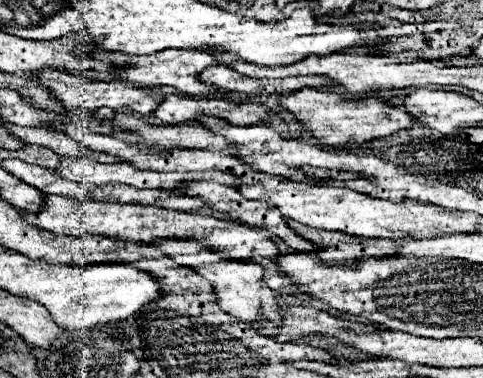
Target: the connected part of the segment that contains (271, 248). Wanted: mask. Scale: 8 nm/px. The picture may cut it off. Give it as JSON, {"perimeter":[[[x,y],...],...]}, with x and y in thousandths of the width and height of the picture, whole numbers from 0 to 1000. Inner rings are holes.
{"perimeter":[[[95,519],[91,550],[79,566],[54,566],[58,587],[66,587],[79,603],[116,614],[116,619],[141,619],[141,624],[186,624],[186,619],[211,619],[228,630],[253,630],[265,640],[315,640],[319,630],[406,630],[418,640],[418,651],[455,661],[468,672],[468,683],[505,683],[513,693],[538,688],[547,704],[547,735],[555,757],[584,783],[600,783],[613,799],[638,799],[646,794],[642,778],[621,772],[617,751],[605,746],[596,725],[580,720],[576,704],[576,656],[571,646],[542,624],[534,603],[518,603],[509,593],[484,587],[484,582],[451,582],[439,571],[377,561],[377,556],[344,556],[327,545],[302,545],[302,540],[253,540],[253,534],[166,534],[157,524],[133,524],[133,519]],[[489,656],[509,656],[505,667],[493,667]]]}

